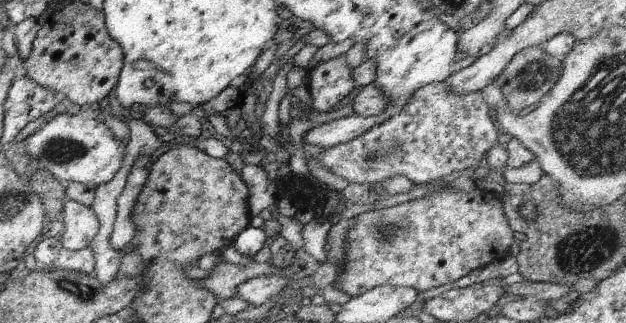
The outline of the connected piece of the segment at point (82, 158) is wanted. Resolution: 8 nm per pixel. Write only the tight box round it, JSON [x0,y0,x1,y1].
[25,112,125,189]

